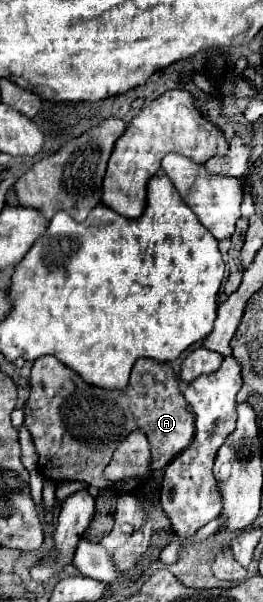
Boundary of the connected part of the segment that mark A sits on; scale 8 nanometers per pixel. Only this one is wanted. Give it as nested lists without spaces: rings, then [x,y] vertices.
[[[46,355],[34,361],[30,389],[24,425],[30,429],[40,455],[38,469],[50,481],[84,481],[96,489],[116,487],[128,491],[144,479],[112,483],[102,475],[120,437],[124,439],[136,427],[142,429],[152,447],[152,469],[166,467],[194,437],[194,415],[184,403],[172,367],[154,359],[136,361],[124,391],[106,391],[88,385],[76,371],[64,367],[56,357]]]

